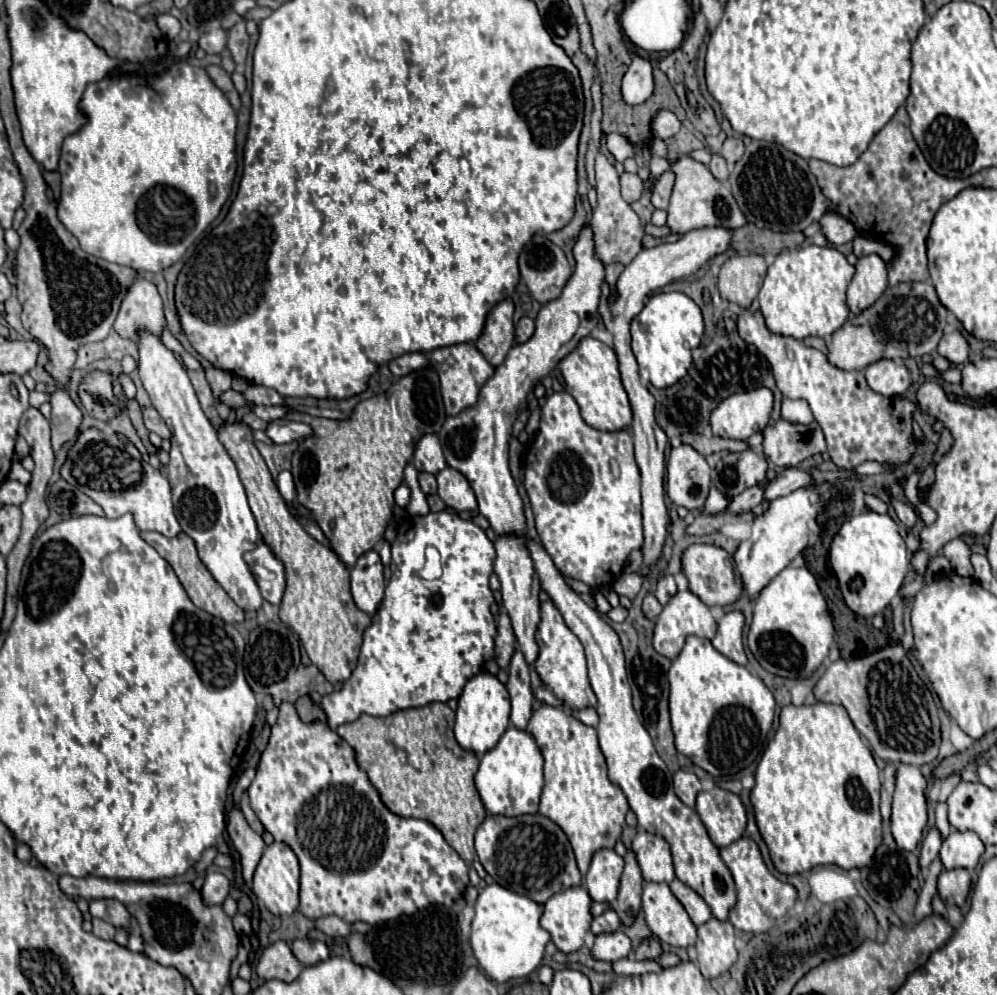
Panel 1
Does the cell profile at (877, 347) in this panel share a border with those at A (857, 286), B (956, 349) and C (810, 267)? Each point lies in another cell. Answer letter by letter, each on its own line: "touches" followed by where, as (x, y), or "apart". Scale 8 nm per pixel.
A: touches (871, 304)
B: touches (940, 339)
C: touches (839, 326)

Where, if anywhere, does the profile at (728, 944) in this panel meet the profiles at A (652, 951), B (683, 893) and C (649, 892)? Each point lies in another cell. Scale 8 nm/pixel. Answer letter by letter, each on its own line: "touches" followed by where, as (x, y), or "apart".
A: apart
B: touches (705, 922)
C: touches (696, 936)

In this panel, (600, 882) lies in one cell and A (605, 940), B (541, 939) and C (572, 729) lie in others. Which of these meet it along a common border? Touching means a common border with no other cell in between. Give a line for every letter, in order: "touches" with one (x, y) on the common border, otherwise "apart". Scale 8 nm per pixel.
A: apart
B: apart
C: touches (592, 857)

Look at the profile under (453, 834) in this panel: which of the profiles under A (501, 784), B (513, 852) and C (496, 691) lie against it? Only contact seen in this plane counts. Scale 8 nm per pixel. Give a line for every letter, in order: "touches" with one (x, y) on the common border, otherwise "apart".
A: touches (477, 790)
B: touches (475, 832)
C: touches (458, 742)

